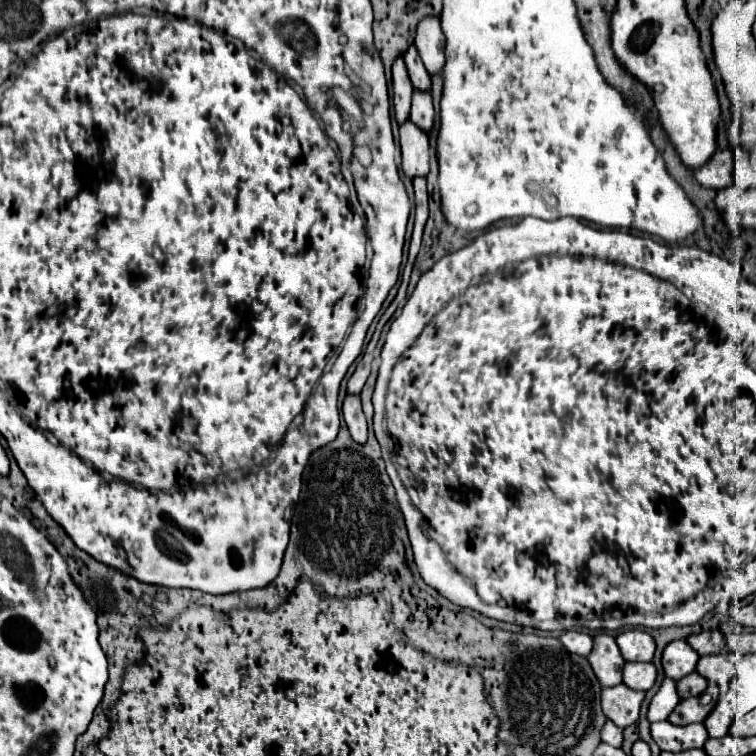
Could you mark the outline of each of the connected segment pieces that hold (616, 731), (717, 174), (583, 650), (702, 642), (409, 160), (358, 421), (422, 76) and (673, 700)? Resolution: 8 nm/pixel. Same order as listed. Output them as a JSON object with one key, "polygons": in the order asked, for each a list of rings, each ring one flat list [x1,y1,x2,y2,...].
{"polygons":[[[610,720,602,728,602,742,608,742,612,746,622,746,622,730,616,724,610,724]],[[718,150,702,168,694,170,694,174,702,186,714,190,728,188,734,182,734,150]],[[568,630,560,636,560,642,566,646,568,652,572,654,580,654,580,656,588,656,590,648,594,646,594,640,590,634,578,632,578,630]],[[706,630,706,632,700,632,700,634,692,634,686,638,688,644,700,654,700,656,706,656,706,654,718,654,724,646,724,636,720,630]],[[412,120,400,126,400,146,402,146,402,170,408,178,426,176,428,174,428,160,430,160,430,146,428,134,422,132]],[[346,394,344,404,342,404,342,414,344,414,346,426,350,428,352,438,358,444,364,444,366,442,366,416,362,412,360,394]],[[410,44,408,52,404,54,404,62,406,62,406,68,408,68,408,74,410,74,410,80,412,80,412,86,418,88,418,90,428,90,430,88,430,74,426,72,420,56,418,56,418,50,414,44]],[[664,678,658,694,652,698,650,708,648,708,648,720,650,722,660,722,670,716,670,712,680,704,680,696,676,690,676,680]]]}

